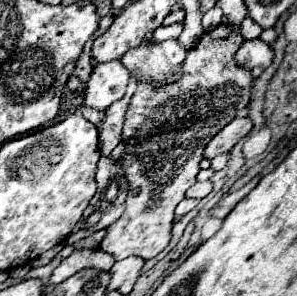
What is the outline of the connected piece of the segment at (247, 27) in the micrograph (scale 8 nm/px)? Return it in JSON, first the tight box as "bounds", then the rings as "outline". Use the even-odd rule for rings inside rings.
{"bounds":[240,18,262,40],"outline":[[[246,18],[240,26],[240,34],[244,36],[244,40],[252,40],[252,38],[260,38],[260,32],[262,28],[252,20],[252,18]]]}

